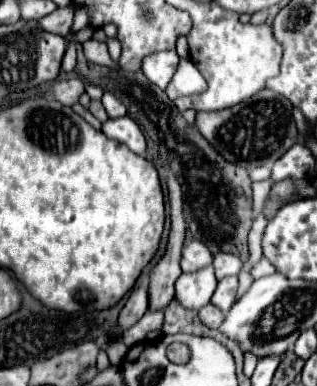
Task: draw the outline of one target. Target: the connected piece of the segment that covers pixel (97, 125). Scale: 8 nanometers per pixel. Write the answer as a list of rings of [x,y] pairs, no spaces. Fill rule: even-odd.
[[[73,104],[71,108],[73,108],[73,112],[77,112],[77,114],[79,114],[83,120],[87,120],[87,122],[89,122],[89,124],[91,124],[95,130],[101,130],[101,122],[99,122],[99,120],[97,120],[97,118],[95,118],[95,116],[93,116],[93,114],[87,110],[87,108],[83,108],[81,104]]]

